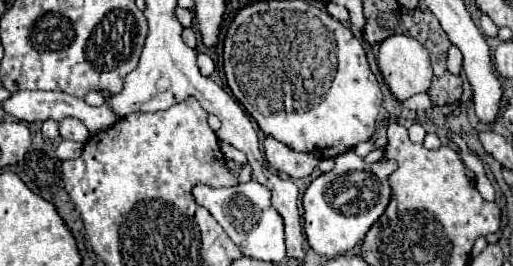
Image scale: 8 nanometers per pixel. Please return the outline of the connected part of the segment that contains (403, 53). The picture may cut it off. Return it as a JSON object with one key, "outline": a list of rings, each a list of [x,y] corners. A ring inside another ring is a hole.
{"outline":[[[390,36],[380,44],[378,52],[378,66],[380,72],[384,74],[384,80],[390,88],[390,92],[396,96],[396,100],[404,102],[420,92],[428,92],[430,80],[432,80],[432,66],[430,66],[430,56],[426,48],[410,38],[410,36]]]}

